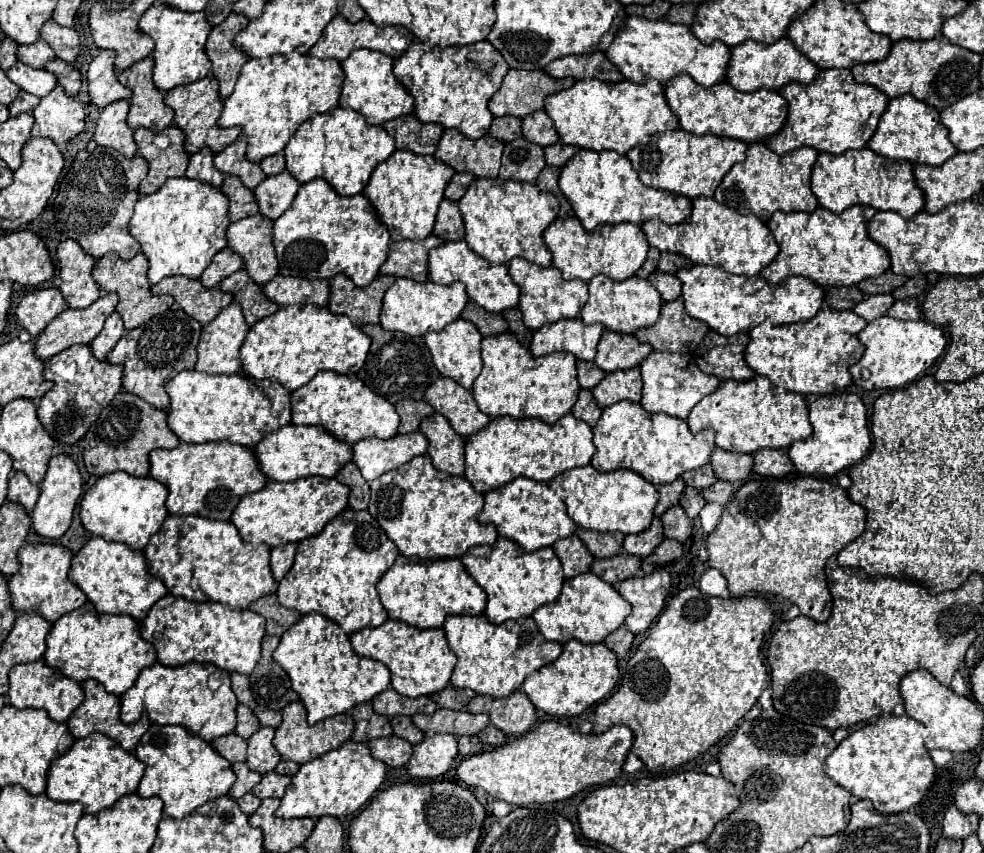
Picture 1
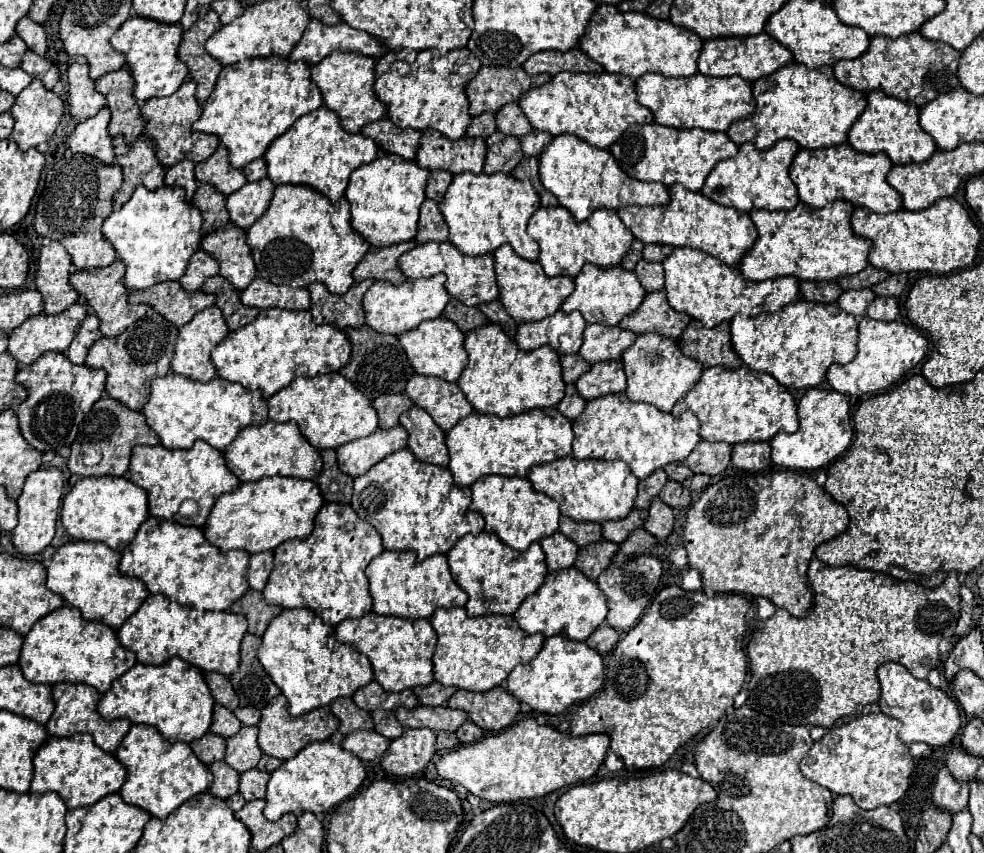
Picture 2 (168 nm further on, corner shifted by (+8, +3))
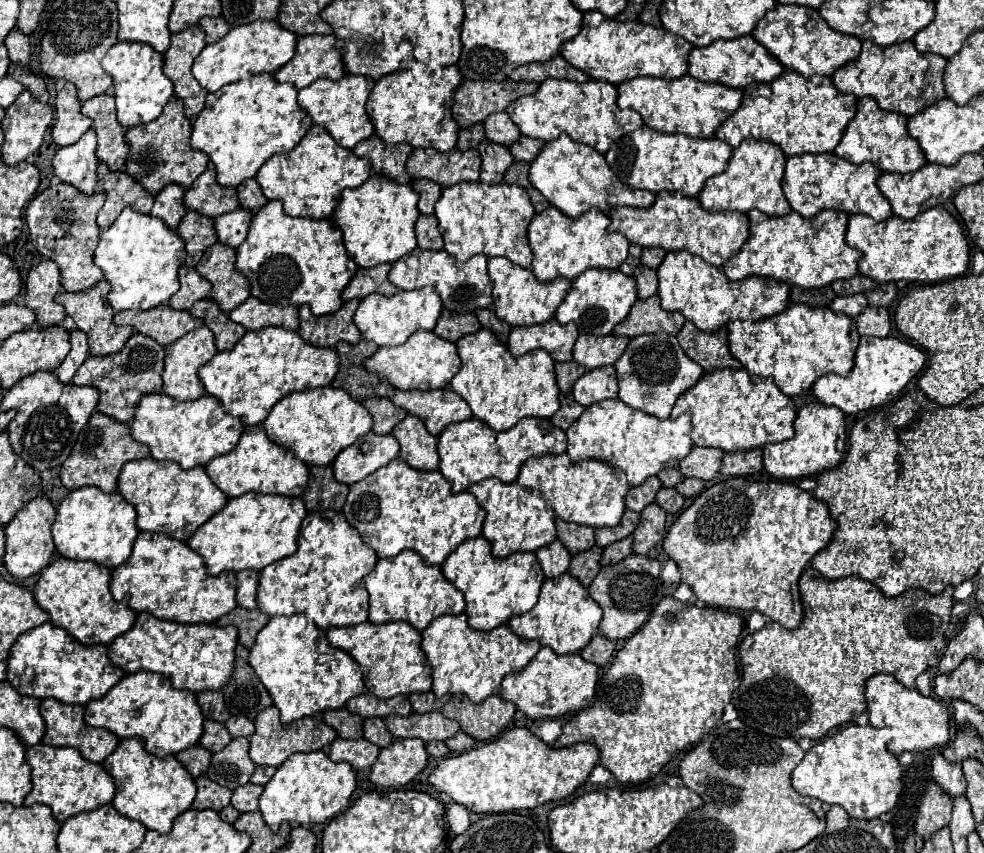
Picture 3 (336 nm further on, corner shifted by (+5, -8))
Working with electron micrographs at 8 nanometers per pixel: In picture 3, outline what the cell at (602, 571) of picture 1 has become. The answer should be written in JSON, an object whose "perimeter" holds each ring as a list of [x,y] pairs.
{"perimeter":[[[595,545],[595,547],[591,547],[591,551],[583,551],[583,553],[579,553],[579,555],[573,555],[569,573],[571,573],[583,587],[589,587],[591,581],[599,575],[599,571],[601,571],[601,565],[599,565],[601,553],[603,553],[603,549]]]}

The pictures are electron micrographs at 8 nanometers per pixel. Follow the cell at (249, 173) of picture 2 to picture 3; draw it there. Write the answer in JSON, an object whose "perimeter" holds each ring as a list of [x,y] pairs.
{"perimeter":[[[247,179],[243,181],[239,187],[239,201],[241,201],[241,207],[247,207],[247,209],[253,209],[253,211],[259,211],[265,203],[267,203],[267,197],[263,195],[257,179]]]}

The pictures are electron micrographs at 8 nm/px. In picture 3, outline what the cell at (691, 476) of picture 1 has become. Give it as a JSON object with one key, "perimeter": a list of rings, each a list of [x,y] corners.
{"perimeter":[[[667,469],[667,471],[661,471],[657,477],[661,479],[663,487],[675,487],[677,483],[681,483],[681,481],[685,479],[683,473],[681,473],[679,469]]]}

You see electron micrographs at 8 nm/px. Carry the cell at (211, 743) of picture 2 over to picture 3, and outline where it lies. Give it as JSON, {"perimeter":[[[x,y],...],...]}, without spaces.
{"perimeter":[[[195,745],[195,747],[187,749],[187,751],[181,751],[181,753],[175,755],[175,757],[185,765],[185,769],[187,769],[193,777],[201,777],[201,775],[205,775],[207,769],[209,769],[211,755],[213,755],[211,751],[207,751],[207,749],[203,749],[203,747]]]}

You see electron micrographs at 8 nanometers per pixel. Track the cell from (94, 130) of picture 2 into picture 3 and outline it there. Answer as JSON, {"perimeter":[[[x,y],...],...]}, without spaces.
{"perimeter":[[[89,129],[77,143],[61,147],[57,155],[53,157],[53,167],[55,175],[65,181],[75,185],[79,191],[85,195],[91,195],[97,191],[97,133]]]}

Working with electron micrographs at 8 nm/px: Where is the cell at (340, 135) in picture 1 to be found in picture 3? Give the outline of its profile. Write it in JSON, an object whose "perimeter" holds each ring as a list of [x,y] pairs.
{"perimeter":[[[313,125],[291,151],[271,157],[259,169],[257,181],[267,199],[277,199],[283,203],[287,215],[327,219],[333,215],[341,199],[341,191],[359,187],[369,179],[369,175],[371,163],[365,157],[357,157],[351,149],[343,149],[325,127]]]}

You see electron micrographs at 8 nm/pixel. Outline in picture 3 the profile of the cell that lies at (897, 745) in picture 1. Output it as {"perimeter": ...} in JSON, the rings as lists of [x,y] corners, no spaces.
{"perimeter":[[[849,725],[823,741],[817,741],[791,775],[793,787],[801,795],[821,799],[829,805],[841,805],[855,819],[875,819],[897,805],[903,789],[903,767],[897,755],[887,749],[883,729]]]}

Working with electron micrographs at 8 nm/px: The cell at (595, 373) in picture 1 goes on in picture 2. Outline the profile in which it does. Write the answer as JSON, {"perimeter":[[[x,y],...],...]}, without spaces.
{"perimeter":[[[562,354],[560,364],[562,364],[562,378],[566,384],[574,384],[584,372],[590,370],[590,364],[580,354],[572,354],[572,356]]]}

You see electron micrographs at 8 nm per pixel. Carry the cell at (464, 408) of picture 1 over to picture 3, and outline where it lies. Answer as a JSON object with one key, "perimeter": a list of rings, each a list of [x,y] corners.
{"perimeter":[[[449,387],[431,391],[397,391],[391,401],[405,407],[411,415],[417,415],[435,437],[439,437],[439,433],[451,423],[471,419],[471,407]]]}

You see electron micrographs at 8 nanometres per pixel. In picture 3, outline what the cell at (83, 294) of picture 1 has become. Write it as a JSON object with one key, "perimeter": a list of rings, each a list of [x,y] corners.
{"perimeter":[[[47,259],[33,267],[27,275],[27,295],[25,305],[31,307],[37,315],[41,327],[51,327],[61,323],[67,313],[65,307],[55,301],[55,295],[61,291],[61,273],[55,261]]]}

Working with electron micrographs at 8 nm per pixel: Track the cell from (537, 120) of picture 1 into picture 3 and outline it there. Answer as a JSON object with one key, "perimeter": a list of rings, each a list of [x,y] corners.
{"perimeter":[[[495,113],[485,121],[485,135],[493,143],[507,145],[507,147],[511,143],[515,143],[515,139],[521,137],[517,125],[511,121],[511,117],[507,113]]]}

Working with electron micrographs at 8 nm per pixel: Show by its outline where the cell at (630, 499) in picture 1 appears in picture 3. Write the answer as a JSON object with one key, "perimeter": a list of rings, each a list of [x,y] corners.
{"perimeter":[[[545,455],[545,457],[531,457],[523,463],[517,483],[527,491],[533,491],[547,499],[549,507],[555,515],[563,521],[573,521],[585,527],[617,527],[625,513],[625,497],[629,493],[627,475],[609,463],[587,459],[573,463],[567,455]]]}

